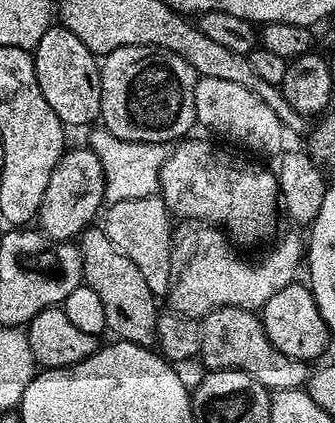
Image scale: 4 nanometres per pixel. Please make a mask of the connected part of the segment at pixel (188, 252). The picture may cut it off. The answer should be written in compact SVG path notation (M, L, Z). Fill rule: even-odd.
M204 222L182 223L175 232L177 239L175 244L175 268L177 273L167 293L168 307L174 312L180 312L183 316L194 318L204 318L209 312L214 312L217 308L247 308L250 310L264 308L266 302L274 294L279 294L279 290L283 290L283 286L292 284L298 279L297 271L300 268L302 271L303 261L307 256L307 244L302 233L300 236L297 232L283 232L276 237L276 240L278 239L277 245L266 256L261 256L258 260L244 260L229 245L229 242L231 243L230 237L220 227Z

